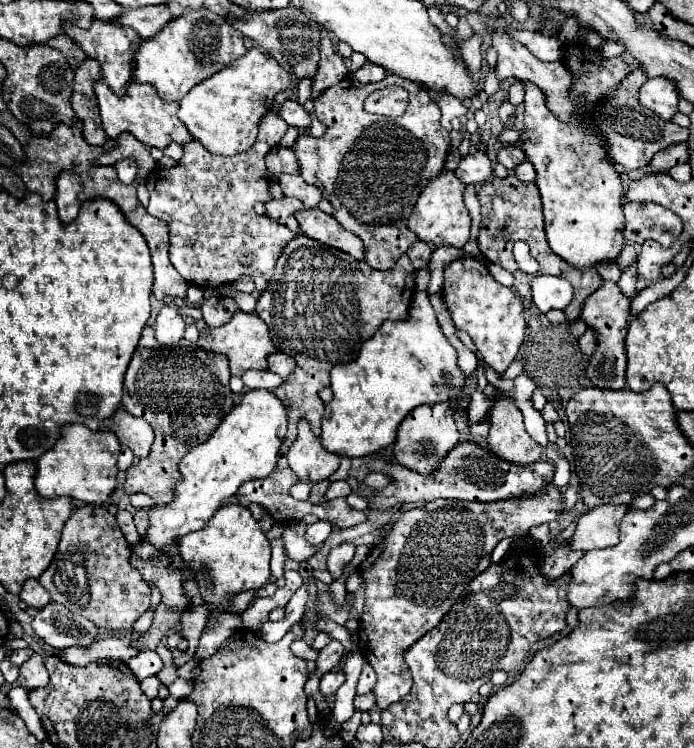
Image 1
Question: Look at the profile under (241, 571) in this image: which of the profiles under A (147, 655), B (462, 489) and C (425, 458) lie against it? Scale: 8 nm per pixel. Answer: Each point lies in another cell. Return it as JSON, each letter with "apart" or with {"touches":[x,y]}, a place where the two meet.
{"A":"apart","B":"apart","C":"apart"}

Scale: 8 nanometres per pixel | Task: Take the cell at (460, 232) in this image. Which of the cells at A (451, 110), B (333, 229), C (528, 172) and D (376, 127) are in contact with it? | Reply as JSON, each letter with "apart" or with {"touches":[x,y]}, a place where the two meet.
{"A":"apart","B":"apart","C":"apart","D":{"touches":[415,202]}}

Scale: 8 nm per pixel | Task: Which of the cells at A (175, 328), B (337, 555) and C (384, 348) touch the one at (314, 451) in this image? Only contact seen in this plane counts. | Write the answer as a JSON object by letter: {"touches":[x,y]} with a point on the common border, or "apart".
{"A":"apart","B":"apart","C":{"touches":[326,449]}}

